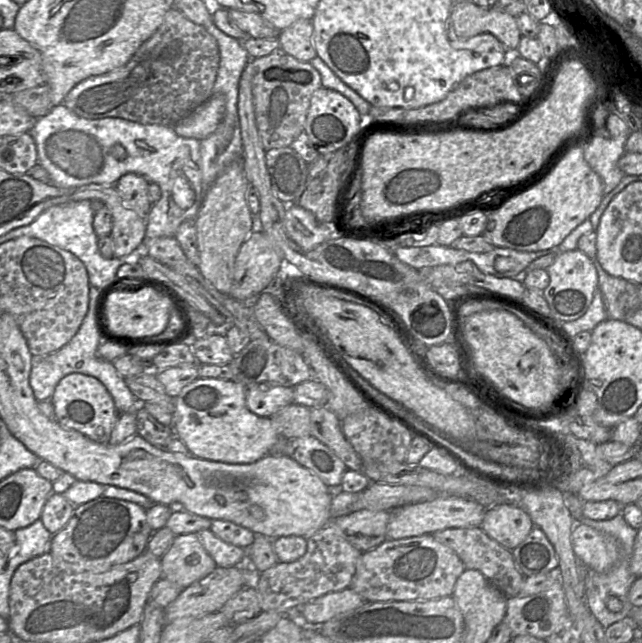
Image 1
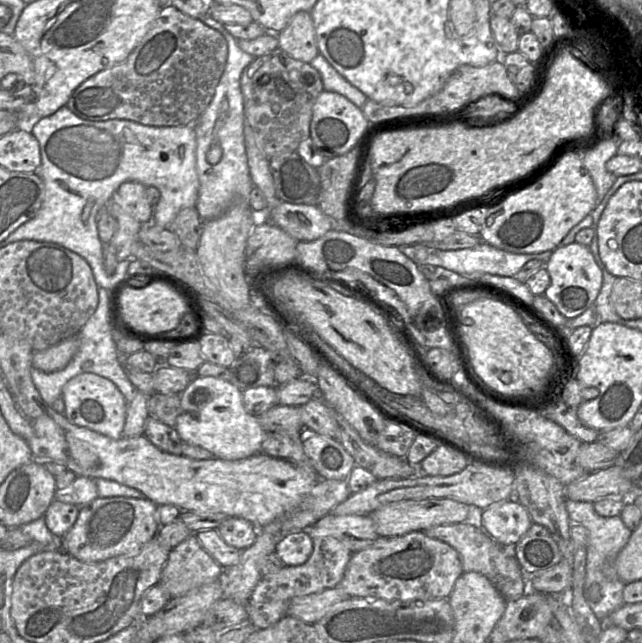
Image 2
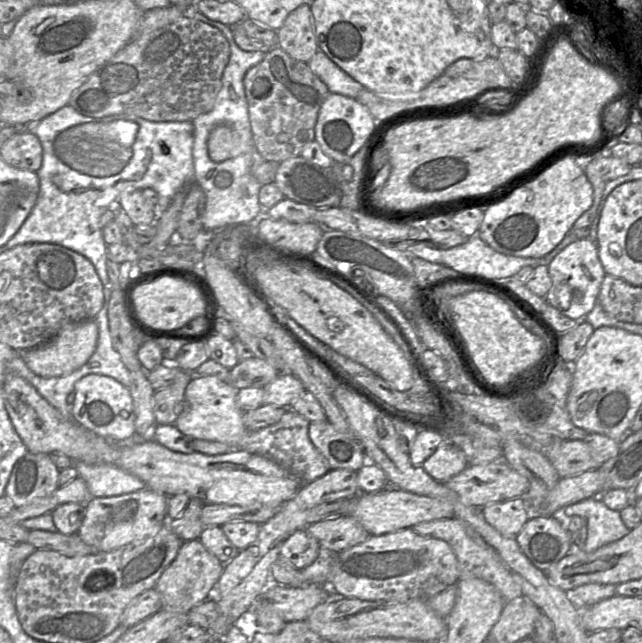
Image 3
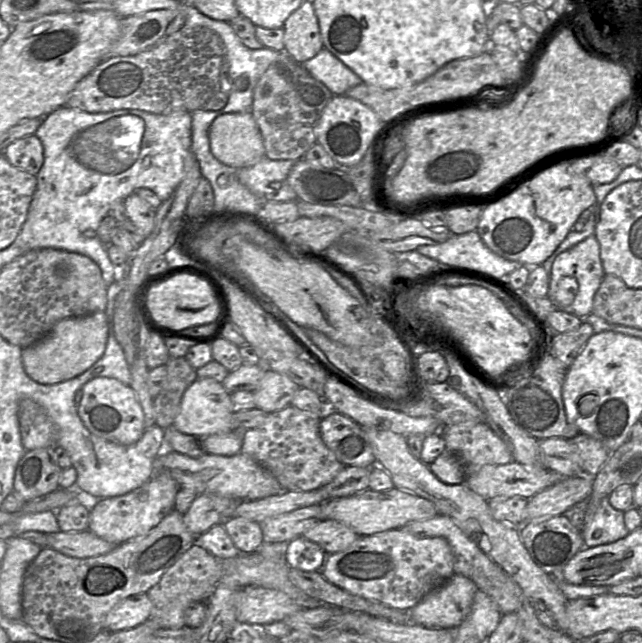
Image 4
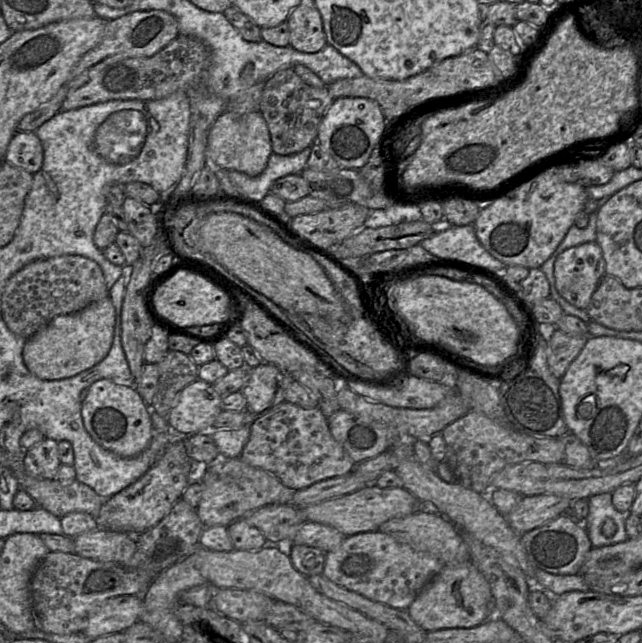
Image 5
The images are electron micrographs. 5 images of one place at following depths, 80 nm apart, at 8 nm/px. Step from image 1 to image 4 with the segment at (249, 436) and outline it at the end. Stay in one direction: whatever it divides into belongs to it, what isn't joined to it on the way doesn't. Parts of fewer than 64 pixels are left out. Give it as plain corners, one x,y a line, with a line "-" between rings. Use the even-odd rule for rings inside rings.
197,378
185,390
177,416
172,427
188,435
206,437
212,434
227,433
233,430
230,394
223,385
213,378

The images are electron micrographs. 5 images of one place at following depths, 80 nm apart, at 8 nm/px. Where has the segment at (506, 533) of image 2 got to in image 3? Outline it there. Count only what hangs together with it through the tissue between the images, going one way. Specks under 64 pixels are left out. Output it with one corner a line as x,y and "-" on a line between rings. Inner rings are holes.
523,498
490,503
481,510
486,522
506,537
516,537
530,518
528,505

